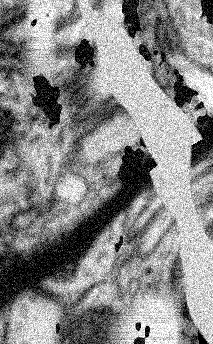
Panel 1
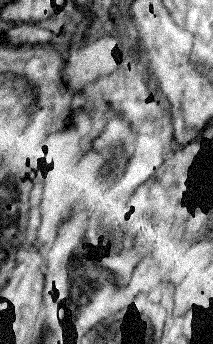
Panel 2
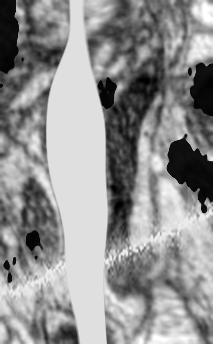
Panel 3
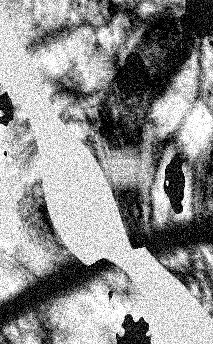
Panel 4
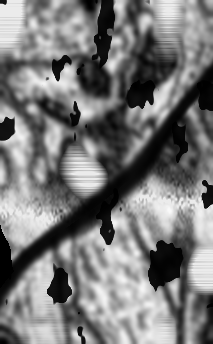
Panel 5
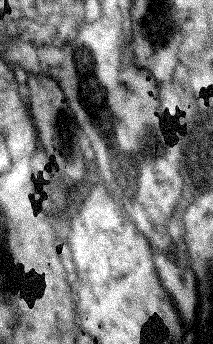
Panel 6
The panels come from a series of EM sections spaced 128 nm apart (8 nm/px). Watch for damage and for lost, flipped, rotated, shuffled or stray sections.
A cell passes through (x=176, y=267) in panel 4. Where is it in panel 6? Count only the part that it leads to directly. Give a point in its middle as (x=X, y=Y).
(x=110, y=100)

